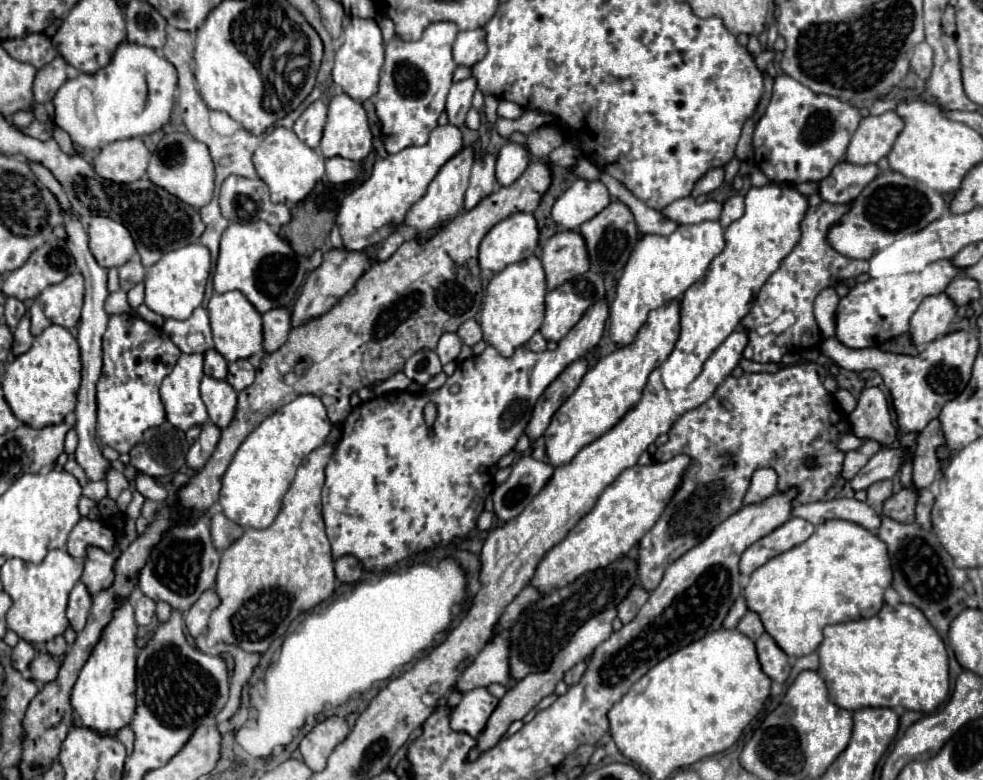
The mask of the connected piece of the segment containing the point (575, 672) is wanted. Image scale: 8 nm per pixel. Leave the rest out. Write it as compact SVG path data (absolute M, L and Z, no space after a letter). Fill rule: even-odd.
M578 663L578 665L574 665L570 671L566 671L566 675L564 675L564 683L566 683L568 687L574 685L574 683L578 683L580 677L584 675L584 671L586 671L586 663Z

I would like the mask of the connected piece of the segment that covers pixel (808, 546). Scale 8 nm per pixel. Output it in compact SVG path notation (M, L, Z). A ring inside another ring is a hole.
M832 519L818 525L808 541L758 567L744 595L748 609L760 615L764 629L774 635L782 651L802 657L818 649L826 625L876 615L890 583L892 565L886 543L852 521Z

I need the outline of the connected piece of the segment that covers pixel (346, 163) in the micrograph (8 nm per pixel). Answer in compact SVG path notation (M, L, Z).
M330 157L326 159L326 177L332 183L348 183L354 181L360 173L360 165L356 161L344 157Z

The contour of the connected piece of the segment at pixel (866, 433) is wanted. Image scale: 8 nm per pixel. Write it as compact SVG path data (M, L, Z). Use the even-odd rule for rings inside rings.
M868 387L858 399L858 407L850 413L852 433L860 439L874 439L882 447L890 447L896 441L896 429L892 425L888 403L878 387Z

